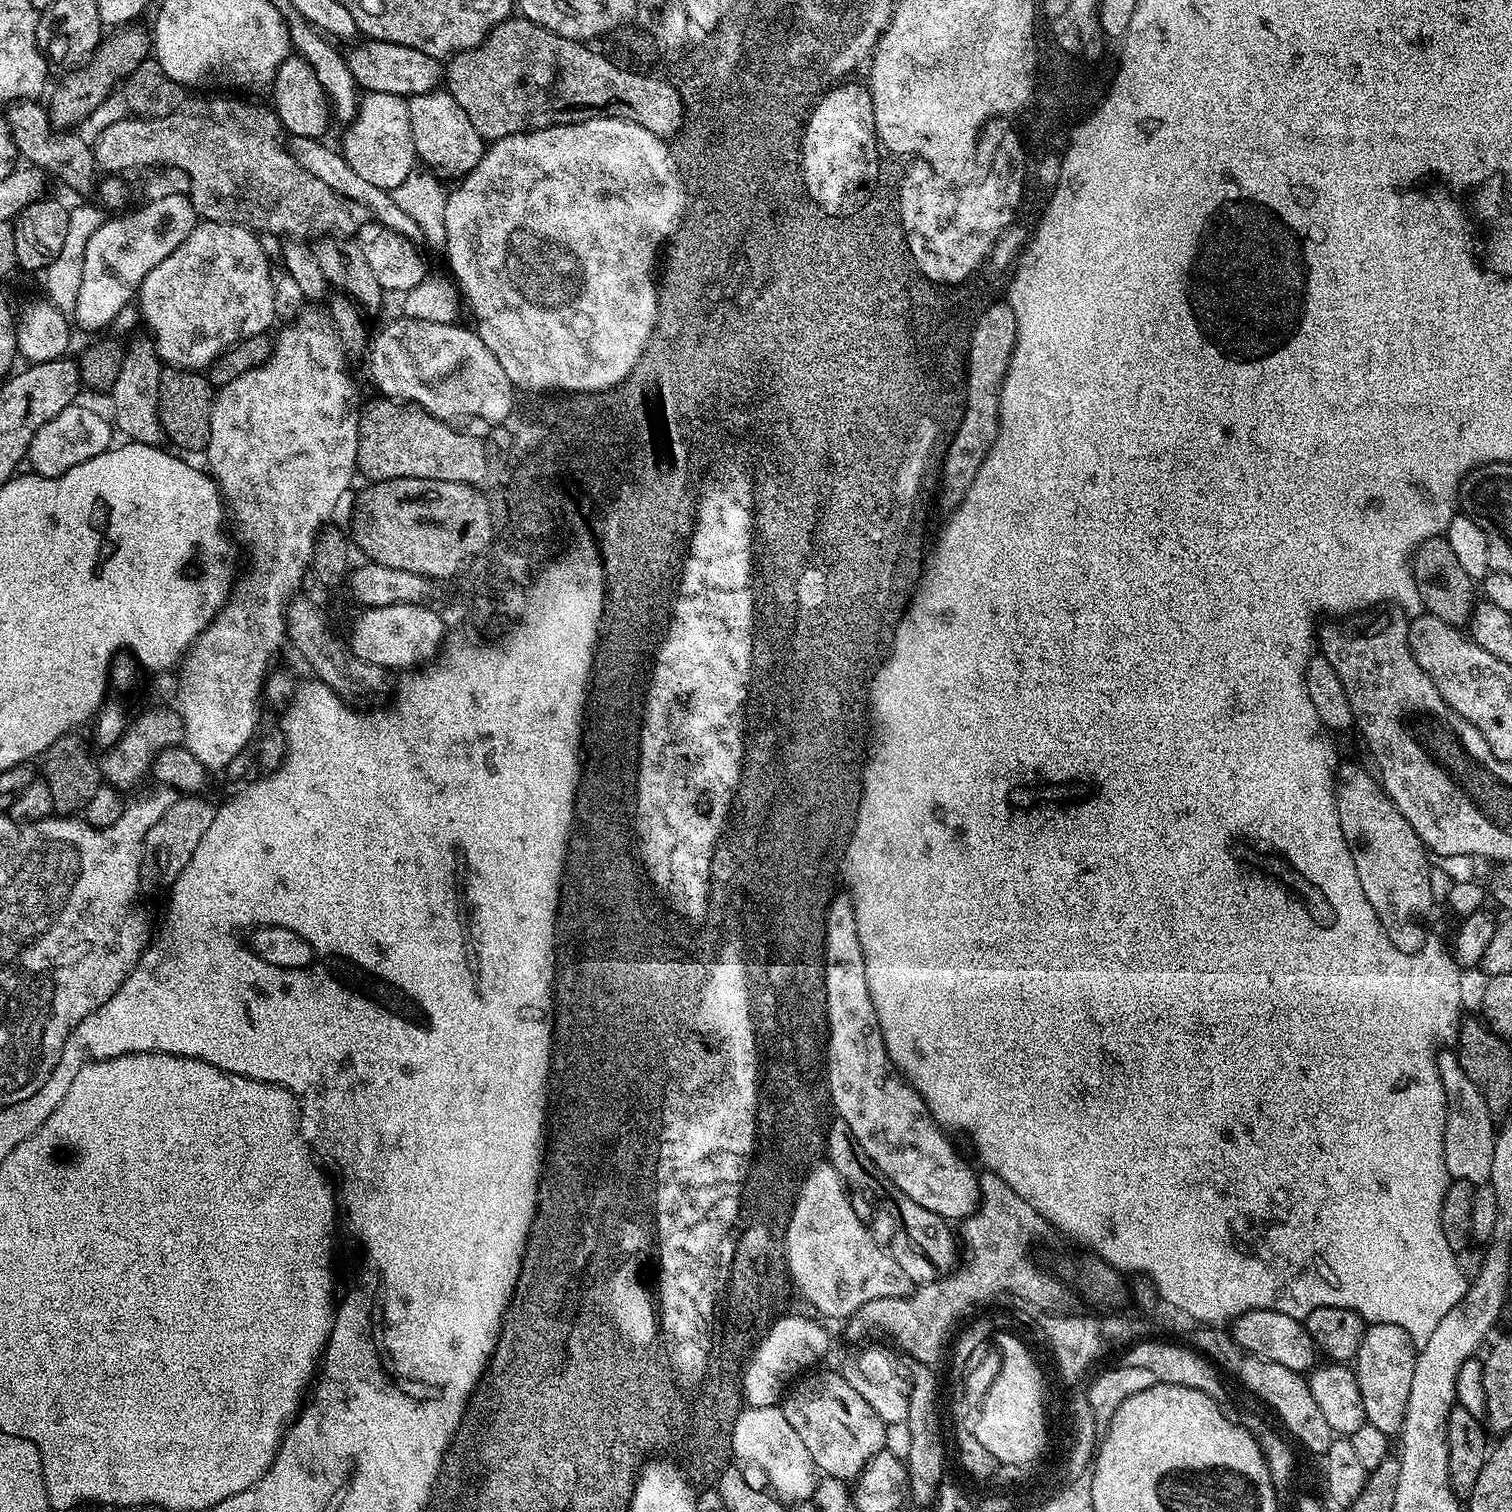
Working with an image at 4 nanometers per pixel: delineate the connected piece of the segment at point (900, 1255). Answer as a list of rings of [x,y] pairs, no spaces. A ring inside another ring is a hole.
[[[876,1181],[875,1186],[880,1192],[880,1197],[875,1201],[878,1208],[892,1219],[893,1226],[908,1239],[908,1244],[900,1244],[894,1249],[894,1255],[900,1261],[902,1270],[906,1270],[913,1282],[927,1282],[937,1274],[947,1273],[953,1267],[952,1236],[944,1232],[950,1228],[949,1221],[943,1220],[936,1212],[918,1206],[914,1198],[906,1198],[906,1194],[902,1194],[902,1190],[898,1190],[894,1185]],[[927,1232],[932,1233],[927,1236]]]

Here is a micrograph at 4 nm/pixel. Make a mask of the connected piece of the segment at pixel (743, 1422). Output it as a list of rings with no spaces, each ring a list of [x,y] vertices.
[[[745,1407],[736,1419],[732,1431],[732,1450],[744,1460],[753,1460],[764,1471],[768,1479],[767,1487],[781,1501],[799,1502],[807,1500],[818,1483],[818,1469],[812,1460],[810,1450],[806,1450],[806,1442],[794,1434],[794,1426],[786,1422],[783,1411],[779,1407],[753,1408]]]

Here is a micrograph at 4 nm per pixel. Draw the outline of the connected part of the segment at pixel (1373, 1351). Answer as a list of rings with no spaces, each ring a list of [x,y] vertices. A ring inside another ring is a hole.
[[[1368,1324],[1356,1351],[1354,1371],[1358,1390],[1362,1394],[1364,1419],[1389,1438],[1399,1437],[1406,1418],[1406,1402],[1410,1398],[1410,1381],[1418,1346],[1402,1326],[1393,1324]]]

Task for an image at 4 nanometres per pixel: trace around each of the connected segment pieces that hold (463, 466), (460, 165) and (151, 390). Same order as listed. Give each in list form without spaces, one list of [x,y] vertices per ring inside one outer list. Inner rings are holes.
[[[375,398],[364,408],[364,413],[359,413],[358,419],[358,450],[356,451],[356,467],[359,475],[365,476],[365,481],[375,482],[377,480],[393,480],[394,478],[430,478],[431,480],[441,480],[442,482],[458,482],[459,484],[479,485],[485,473],[485,459],[483,457],[483,446],[474,439],[462,438],[462,434],[447,420],[439,420],[437,416],[431,416],[425,408],[419,408],[416,404],[409,404],[398,400],[387,398]]]
[[[435,90],[407,97],[410,114],[410,130],[414,134],[414,146],[417,157],[424,160],[429,169],[445,168],[448,172],[467,174],[478,166],[484,156],[486,142],[470,126],[470,118],[466,118],[466,110],[454,102],[447,90]]]
[[[148,339],[136,340],[127,345],[124,365],[120,369],[116,385],[110,389],[112,404],[116,407],[117,429],[125,432],[129,441],[138,444],[149,444],[155,448],[165,443],[164,424],[160,421],[160,374],[162,361],[156,346]]]

